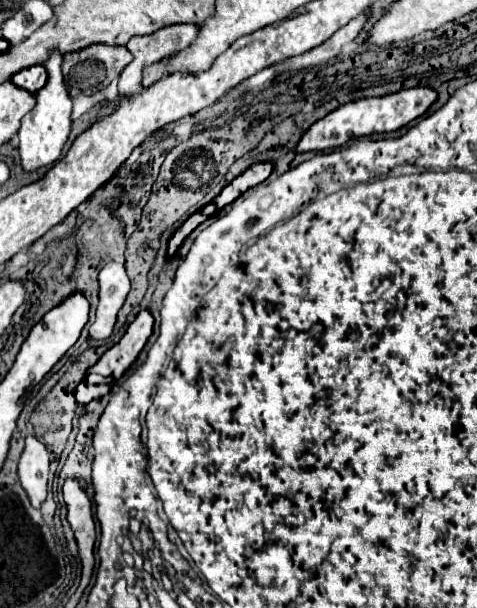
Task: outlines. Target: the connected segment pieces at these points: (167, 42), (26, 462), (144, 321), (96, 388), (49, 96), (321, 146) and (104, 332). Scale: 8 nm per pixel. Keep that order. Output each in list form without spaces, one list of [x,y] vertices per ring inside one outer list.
[[[188,23],[168,25],[150,35],[132,37],[126,49],[134,55],[134,61],[124,69],[124,73],[130,73],[130,69],[140,69],[140,63],[160,61],[180,49],[186,49],[192,37],[196,37],[196,25],[188,25]]]
[[[34,435],[26,437],[26,447],[18,465],[18,477],[32,505],[40,509],[48,489],[48,451]]]
[[[148,309],[140,311],[136,319],[128,325],[124,337],[100,357],[100,361],[90,369],[90,373],[110,375],[120,379],[124,371],[136,361],[138,353],[142,351],[148,337],[152,335],[152,325],[154,325],[154,319],[150,311]]]
[[[82,381],[78,385],[78,391],[76,391],[76,401],[80,405],[88,405],[90,401],[104,397],[108,391],[110,391],[110,385],[106,385],[106,383],[102,383],[102,385],[88,385],[88,383]]]
[[[52,53],[52,57],[46,61],[46,71],[48,71],[48,83],[36,93],[36,107],[24,117],[22,127],[18,131],[20,137],[20,165],[24,173],[34,173],[40,167],[52,165],[60,159],[62,149],[68,141],[70,135],[70,111],[72,111],[72,101],[68,95],[68,89],[62,81],[62,55]]]
[[[412,87],[404,89],[392,95],[384,97],[368,97],[368,99],[358,99],[346,105],[340,105],[332,113],[328,113],[324,119],[316,121],[300,139],[296,151],[326,151],[326,149],[336,149],[348,143],[350,139],[372,135],[372,133],[390,133],[396,131],[410,121],[418,119],[428,111],[428,107],[438,99],[438,93],[430,87]]]
[[[110,261],[102,267],[98,281],[100,281],[100,293],[98,293],[100,301],[96,309],[96,321],[90,327],[90,337],[108,339],[112,335],[116,315],[130,291],[130,279],[126,275],[124,263]]]

